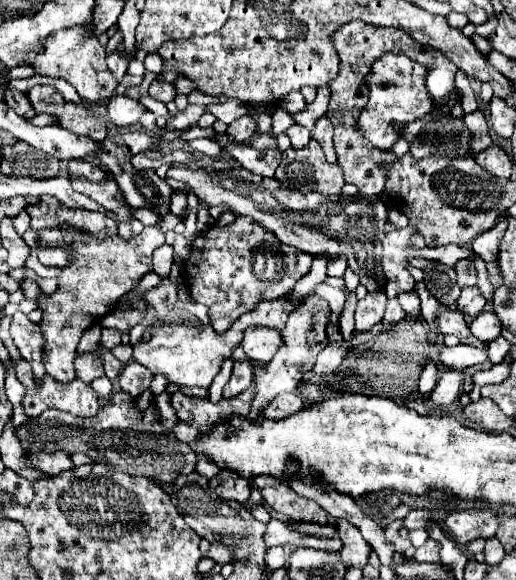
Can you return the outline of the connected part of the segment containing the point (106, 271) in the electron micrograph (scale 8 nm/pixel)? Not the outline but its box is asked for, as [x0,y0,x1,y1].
[38,227,164,383]

